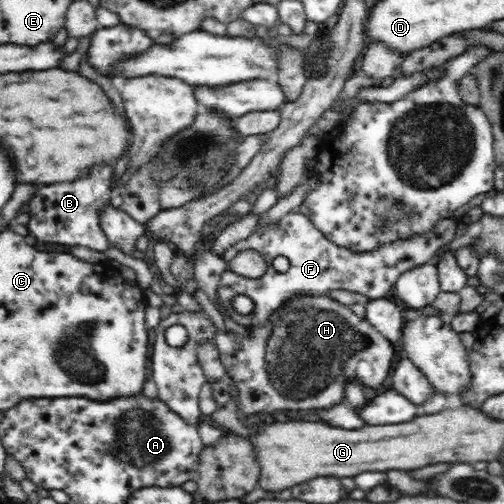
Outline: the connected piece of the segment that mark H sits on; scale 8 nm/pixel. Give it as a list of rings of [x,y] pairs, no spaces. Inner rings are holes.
[[[298,296],[283,307],[274,311],[267,323],[252,327],[248,338],[232,334],[214,334],[215,346],[220,350],[223,368],[234,380],[240,400],[238,410],[244,414],[256,412],[274,413],[274,410],[313,410],[328,409],[345,402],[345,388],[348,380],[377,389],[386,382],[392,370],[394,346],[381,332],[378,332],[366,319],[361,320],[352,314],[348,306],[342,306],[328,296]]]

